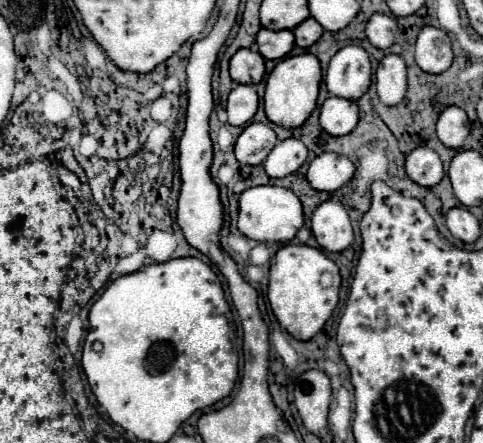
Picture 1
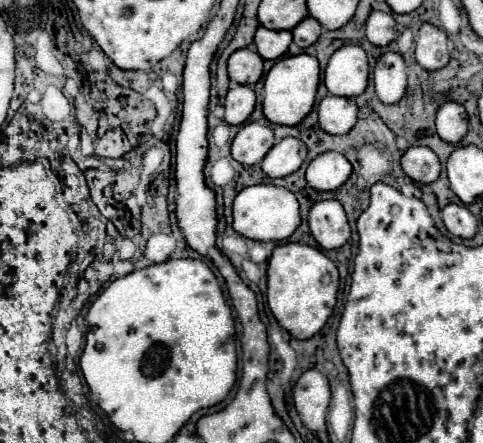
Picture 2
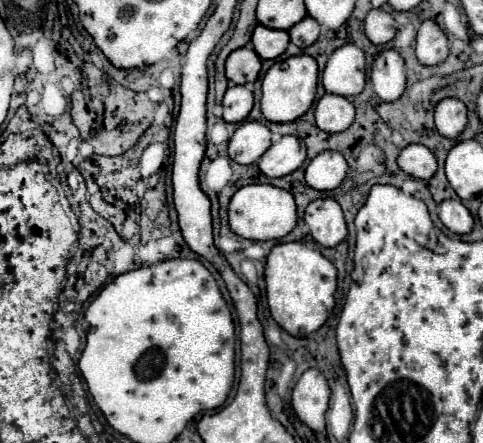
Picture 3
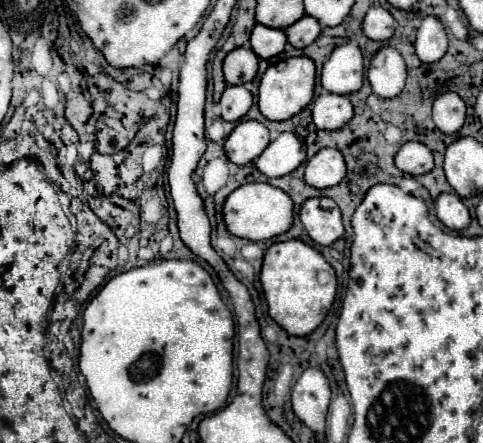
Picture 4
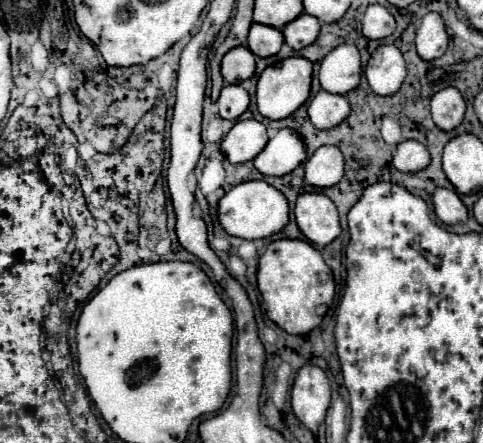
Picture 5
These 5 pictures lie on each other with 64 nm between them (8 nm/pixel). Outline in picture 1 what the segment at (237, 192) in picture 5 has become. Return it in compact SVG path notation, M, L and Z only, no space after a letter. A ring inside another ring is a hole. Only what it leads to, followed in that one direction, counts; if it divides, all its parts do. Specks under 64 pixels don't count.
M254 186L242 192L238 200L238 230L256 242L288 242L304 226L302 204L296 194L280 186Z

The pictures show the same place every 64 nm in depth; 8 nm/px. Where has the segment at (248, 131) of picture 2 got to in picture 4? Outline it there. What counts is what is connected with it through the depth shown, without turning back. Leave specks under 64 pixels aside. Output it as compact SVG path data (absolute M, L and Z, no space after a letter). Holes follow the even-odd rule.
M242 120L226 138L224 152L234 164L248 164L256 160L268 146L268 128L258 120Z

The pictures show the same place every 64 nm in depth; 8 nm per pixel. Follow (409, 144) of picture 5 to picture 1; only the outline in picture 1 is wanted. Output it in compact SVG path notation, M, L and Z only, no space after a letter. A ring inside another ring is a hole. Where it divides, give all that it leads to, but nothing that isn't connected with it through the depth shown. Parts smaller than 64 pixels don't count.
M414 148L406 156L406 174L420 186L434 186L442 180L444 168L440 156L430 148Z

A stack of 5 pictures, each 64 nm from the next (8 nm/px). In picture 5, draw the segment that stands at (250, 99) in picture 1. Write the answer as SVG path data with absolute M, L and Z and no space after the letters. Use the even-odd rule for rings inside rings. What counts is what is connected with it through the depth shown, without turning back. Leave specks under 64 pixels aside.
M226 84L218 98L220 116L226 120L236 120L248 108L248 104L250 104L250 96L240 84Z

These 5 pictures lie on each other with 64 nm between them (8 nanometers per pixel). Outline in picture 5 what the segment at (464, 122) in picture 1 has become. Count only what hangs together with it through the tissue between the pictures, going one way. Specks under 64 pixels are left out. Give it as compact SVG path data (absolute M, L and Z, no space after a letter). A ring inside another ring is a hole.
M448 86L432 96L432 120L440 130L454 130L464 118L464 110L466 102L454 86Z

